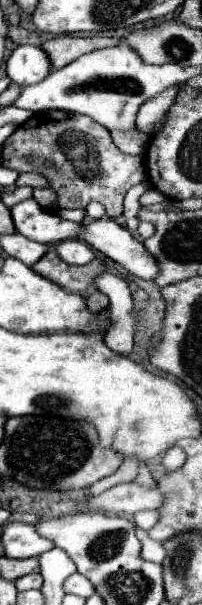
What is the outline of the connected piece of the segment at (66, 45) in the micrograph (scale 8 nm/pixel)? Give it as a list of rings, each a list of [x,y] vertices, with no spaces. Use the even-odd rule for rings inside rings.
[[[60,35],[54,39],[48,39],[42,49],[46,51],[52,69],[60,69],[72,61],[76,61],[80,55],[92,53],[102,47],[118,45],[118,39],[106,39],[106,37],[68,37]]]

